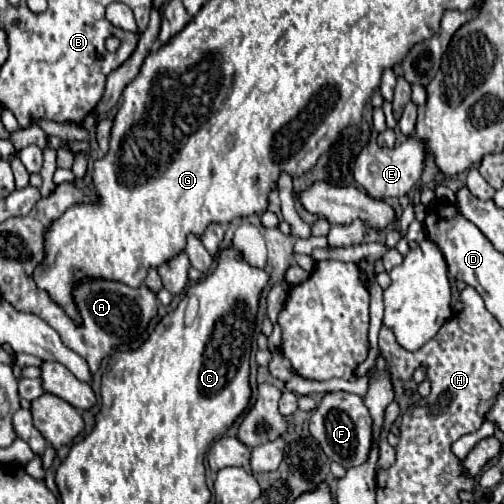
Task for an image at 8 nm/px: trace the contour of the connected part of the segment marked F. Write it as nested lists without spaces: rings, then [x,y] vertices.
[[[327,392],[319,406],[313,410],[309,420],[311,436],[321,444],[321,450],[327,454],[329,460],[343,464],[345,468],[359,466],[367,460],[369,448],[373,444],[371,436],[371,416],[363,404],[363,398],[351,392]]]

